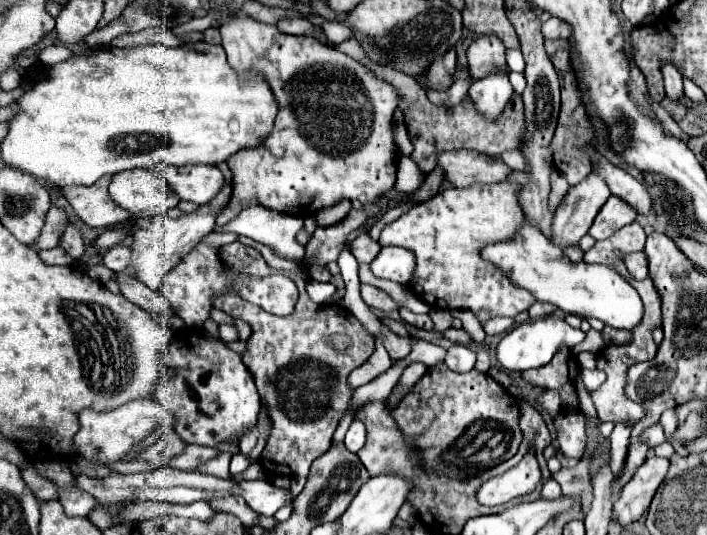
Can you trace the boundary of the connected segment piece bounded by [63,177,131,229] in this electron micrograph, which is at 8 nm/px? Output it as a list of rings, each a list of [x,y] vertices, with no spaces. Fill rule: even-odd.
[[[101,177],[101,181],[97,181],[97,185],[89,185],[89,187],[65,187],[63,195],[69,201],[69,205],[73,207],[73,211],[79,215],[81,221],[85,221],[91,227],[111,227],[117,225],[125,219],[129,219],[131,215],[121,209],[119,205],[115,205],[107,193],[111,177]]]

